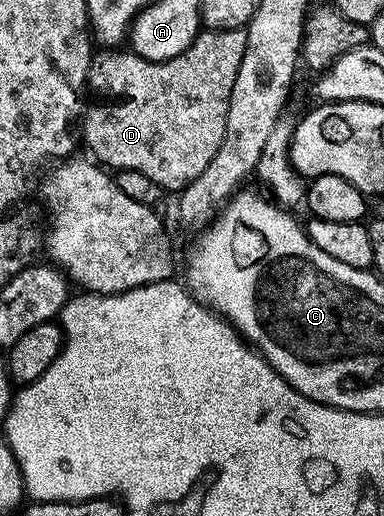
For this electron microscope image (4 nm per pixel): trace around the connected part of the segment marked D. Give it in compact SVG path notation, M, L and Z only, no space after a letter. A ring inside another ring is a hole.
M229 29L228 31L209 31L200 30L198 37L177 57L169 61L154 63L148 59L142 59L130 49L103 49L92 58L91 71L87 75L87 86L89 88L89 106L81 116L81 139L87 142L90 158L94 162L107 169L124 171L125 169L137 169L137 173L145 173L157 185L163 187L164 192L182 192L183 188L188 187L194 179L201 177L205 169L209 166L209 161L217 157L217 149L221 149L221 141L225 137L225 121L229 117L229 97L233 93L233 85L237 81L237 69L241 69L241 57L245 57L245 41L247 32L243 29Z

